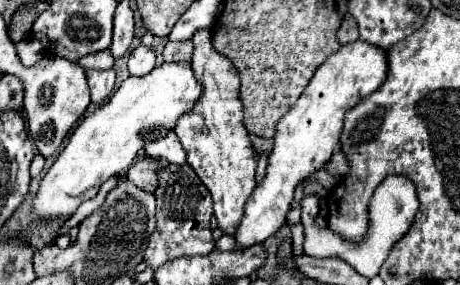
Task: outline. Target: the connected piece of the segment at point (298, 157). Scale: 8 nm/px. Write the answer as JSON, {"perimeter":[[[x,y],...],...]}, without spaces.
{"perimeter":[[[360,39],[342,45],[316,69],[300,99],[290,107],[286,115],[278,119],[276,135],[272,139],[272,151],[268,155],[266,175],[256,185],[250,201],[246,201],[244,217],[234,233],[238,251],[248,249],[256,243],[264,243],[286,223],[296,187],[330,161],[334,145],[338,143],[342,131],[346,111],[350,111],[360,99],[374,93],[382,85],[386,75],[386,51],[374,45],[366,45],[366,41]]]}

